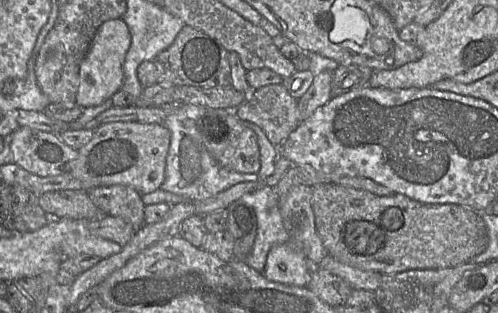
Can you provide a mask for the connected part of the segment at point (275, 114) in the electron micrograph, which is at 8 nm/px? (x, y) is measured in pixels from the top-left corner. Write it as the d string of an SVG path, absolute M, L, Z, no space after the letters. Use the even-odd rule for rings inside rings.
M282 83L271 84L252 90L247 100L233 111L240 120L258 125L264 131L268 140L274 146L279 147L300 123L297 101L289 94Z

